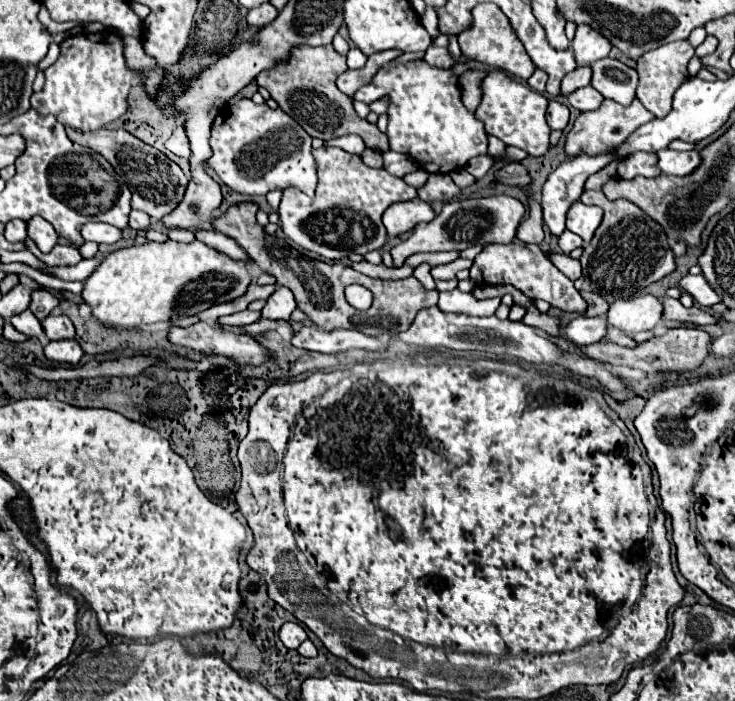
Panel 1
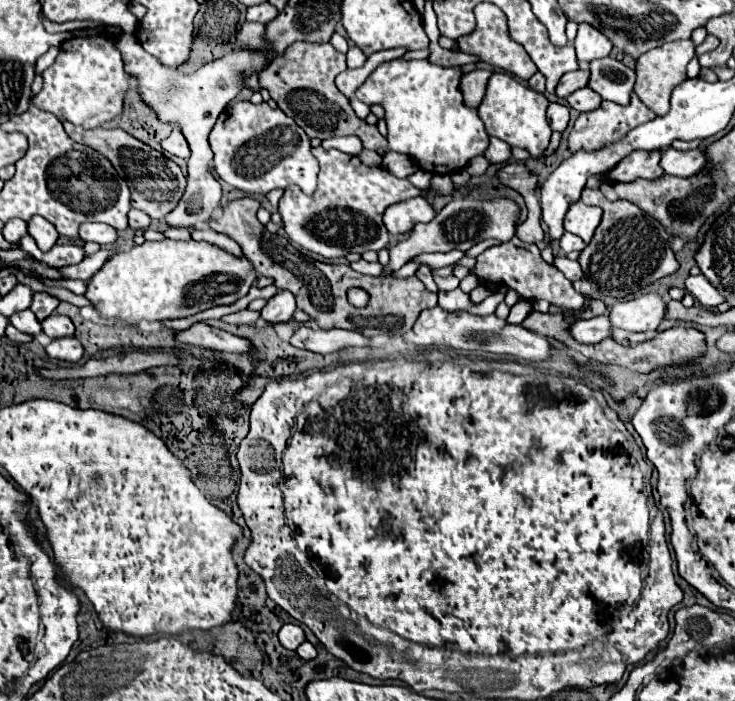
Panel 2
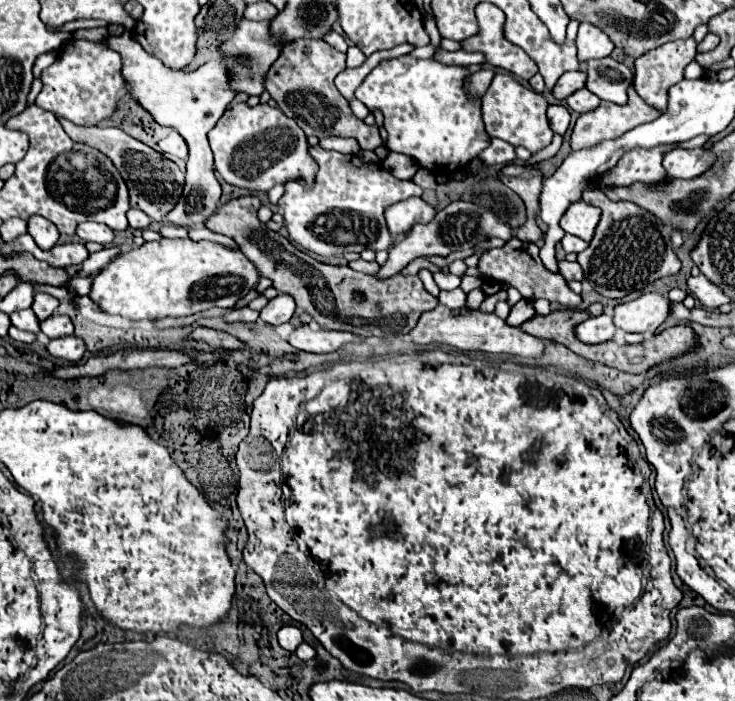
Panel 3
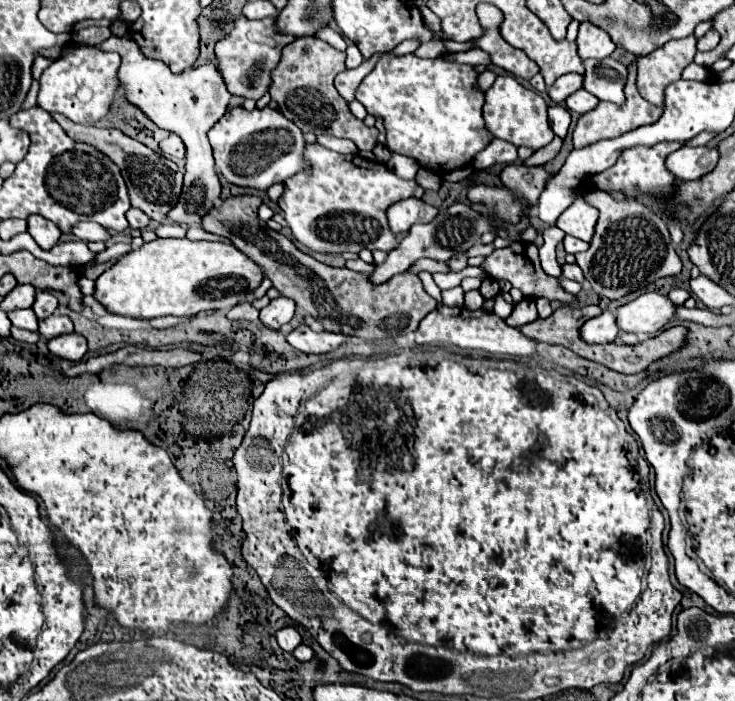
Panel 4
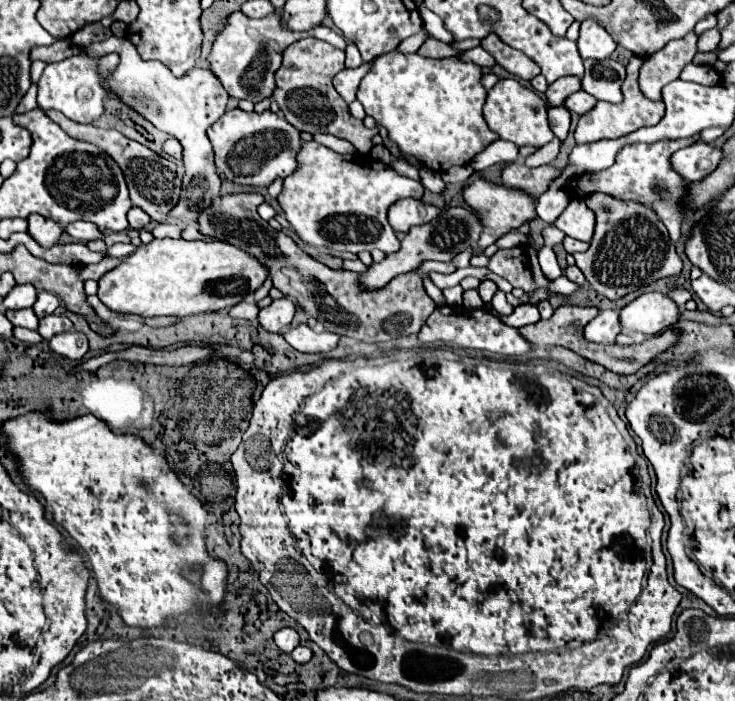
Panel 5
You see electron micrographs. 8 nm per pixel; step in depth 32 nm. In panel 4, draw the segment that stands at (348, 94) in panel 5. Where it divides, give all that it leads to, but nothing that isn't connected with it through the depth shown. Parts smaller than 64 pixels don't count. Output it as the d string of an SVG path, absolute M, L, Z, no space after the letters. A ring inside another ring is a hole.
M377 53L376 56L364 60L358 68L354 68L354 70L344 70L344 72L340 72L340 74L336 76L334 86L336 86L336 90L340 92L340 96L342 96L346 102L352 102L352 100L354 100L356 88L360 86L360 82L364 80L364 76L376 66L376 60L380 60L382 56L383 53Z

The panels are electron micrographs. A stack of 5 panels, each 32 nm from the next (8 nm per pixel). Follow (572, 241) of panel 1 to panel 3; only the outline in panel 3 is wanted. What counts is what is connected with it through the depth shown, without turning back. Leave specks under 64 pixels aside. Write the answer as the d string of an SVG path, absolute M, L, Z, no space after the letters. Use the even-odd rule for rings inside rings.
M566 234L566 236L562 238L562 248L564 248L564 252L582 252L586 246L588 246L588 244L586 244L584 240L580 240L578 236L572 236L572 234Z

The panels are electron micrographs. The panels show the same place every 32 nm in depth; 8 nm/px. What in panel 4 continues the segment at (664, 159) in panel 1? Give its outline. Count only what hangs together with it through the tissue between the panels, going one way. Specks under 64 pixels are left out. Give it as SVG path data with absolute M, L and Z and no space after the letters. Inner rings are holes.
M708 146L680 148L666 158L666 168L680 180L698 180L718 162L718 152Z

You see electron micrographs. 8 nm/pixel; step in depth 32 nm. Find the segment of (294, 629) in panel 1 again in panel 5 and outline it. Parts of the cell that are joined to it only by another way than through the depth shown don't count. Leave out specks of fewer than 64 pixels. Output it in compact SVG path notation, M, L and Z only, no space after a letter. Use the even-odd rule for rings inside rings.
M282 628L274 634L274 640L282 652L292 652L300 644L300 636L294 628Z

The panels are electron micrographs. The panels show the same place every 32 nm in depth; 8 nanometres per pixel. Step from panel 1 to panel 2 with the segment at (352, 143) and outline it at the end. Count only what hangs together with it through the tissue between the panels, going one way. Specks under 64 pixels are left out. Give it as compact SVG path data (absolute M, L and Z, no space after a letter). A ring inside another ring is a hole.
M344 136L344 138L330 138L330 140L324 140L322 146L328 150L328 148L338 148L342 152L348 152L348 154L354 154L358 156L364 146L360 144L360 140L356 140L356 136Z

